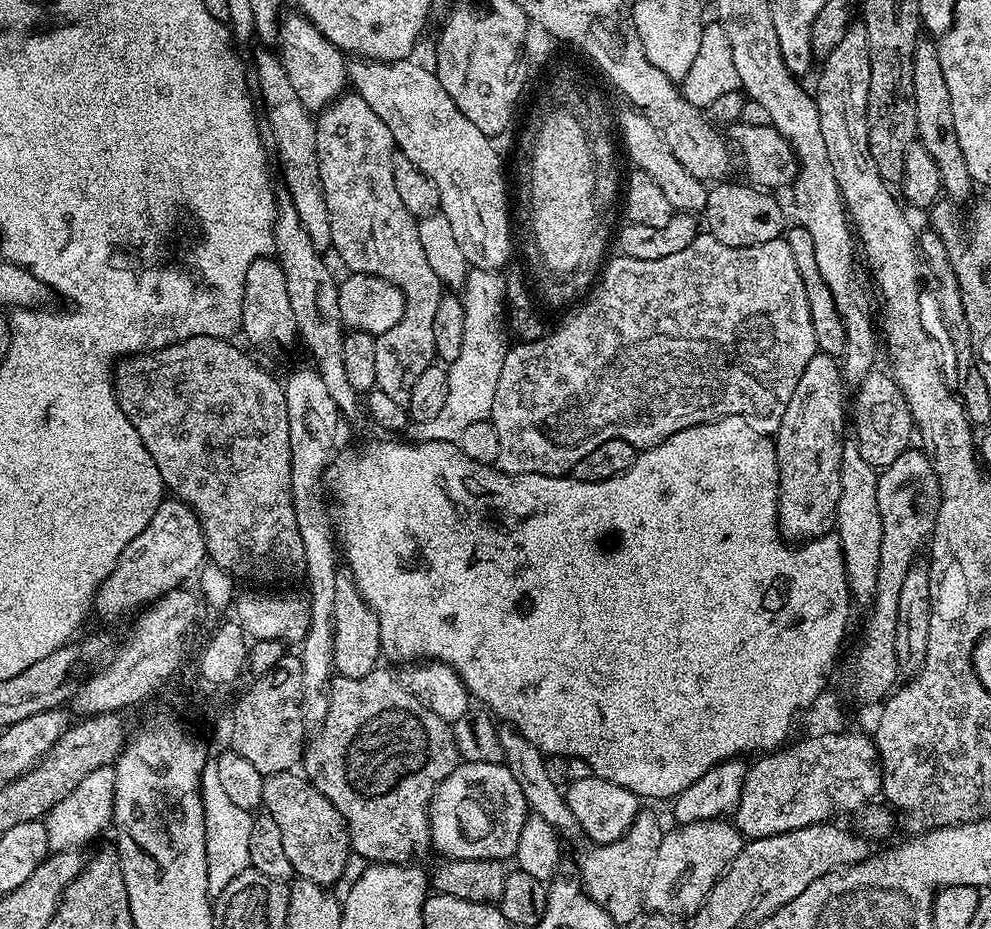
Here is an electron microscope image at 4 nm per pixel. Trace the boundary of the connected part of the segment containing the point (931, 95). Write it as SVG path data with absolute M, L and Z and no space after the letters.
M921 38L914 50L914 114L918 118L916 135L930 158L938 165L940 186L943 195L953 202L961 202L974 189L970 170L966 170L966 158L962 158L962 146L958 146L958 134L954 131L954 109L950 106L950 89L942 74L942 64L938 62L937 41Z

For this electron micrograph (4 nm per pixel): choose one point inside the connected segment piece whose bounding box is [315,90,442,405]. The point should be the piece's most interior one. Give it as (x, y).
(372, 231)

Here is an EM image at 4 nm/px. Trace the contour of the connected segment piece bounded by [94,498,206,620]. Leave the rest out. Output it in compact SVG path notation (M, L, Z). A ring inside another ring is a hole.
M165 498L161 500L158 510L154 510L150 526L146 526L146 530L142 530L142 534L138 534L126 550L122 550L110 574L100 583L94 601L95 615L104 620L116 620L131 608L147 606L159 596L177 591L183 580L191 576L193 579L205 564L204 531L199 518L181 500Z

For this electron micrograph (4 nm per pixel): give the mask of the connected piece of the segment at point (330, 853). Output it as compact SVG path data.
M299 771L279 772L273 776L264 777L262 786L262 808L274 822L278 822L278 830L282 833L282 846L286 850L286 858L297 870L319 874L332 874L346 866L350 855L348 828L344 824L342 814L308 781L308 777Z

